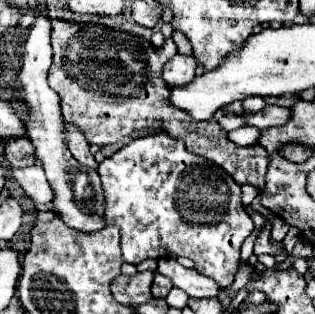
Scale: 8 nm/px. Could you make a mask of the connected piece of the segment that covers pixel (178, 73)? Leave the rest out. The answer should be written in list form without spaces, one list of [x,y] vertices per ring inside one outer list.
[[[176,53],[170,61],[166,61],[162,77],[170,87],[188,85],[188,81],[192,81],[196,77],[196,65],[198,65],[198,61],[192,55]]]

